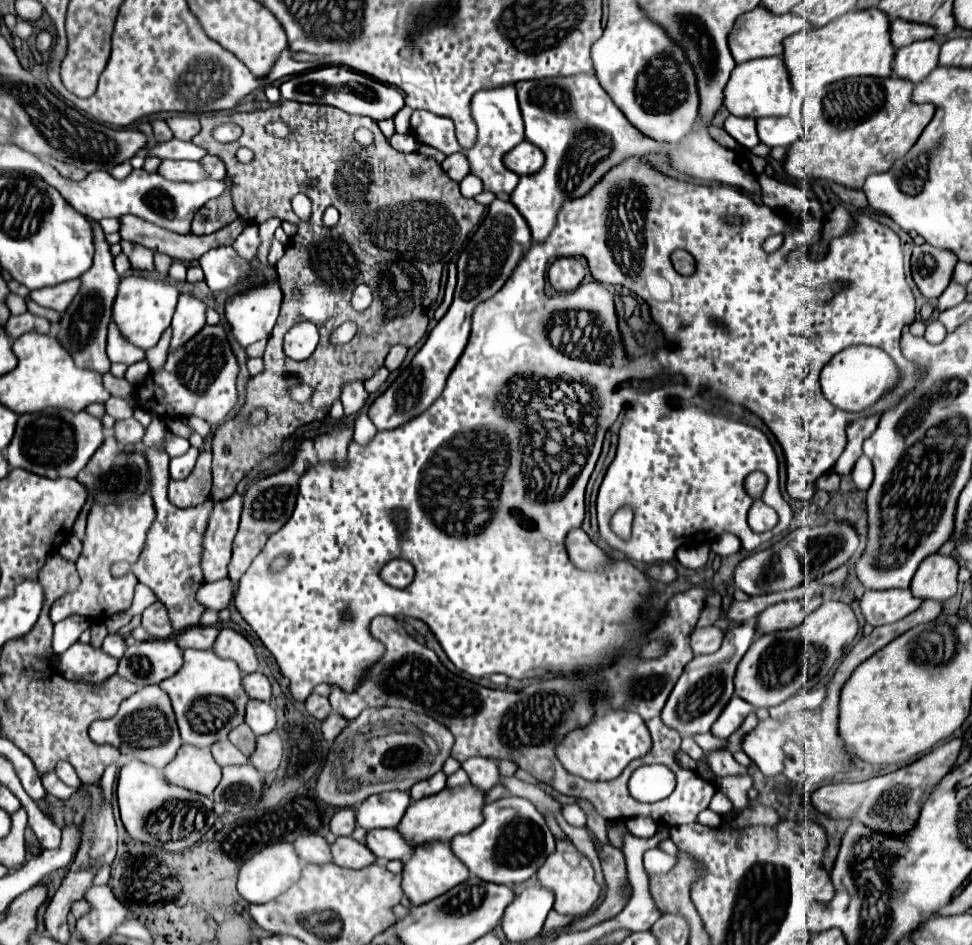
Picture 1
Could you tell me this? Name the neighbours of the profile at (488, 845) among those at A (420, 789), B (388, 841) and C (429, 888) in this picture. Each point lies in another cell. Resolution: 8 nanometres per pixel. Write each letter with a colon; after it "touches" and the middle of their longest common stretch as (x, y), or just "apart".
A: apart
B: apart
C: touches (458, 858)

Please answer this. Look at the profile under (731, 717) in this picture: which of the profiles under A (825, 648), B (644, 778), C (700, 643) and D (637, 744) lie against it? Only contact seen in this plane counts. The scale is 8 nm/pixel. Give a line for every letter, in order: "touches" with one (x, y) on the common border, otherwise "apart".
A: touches (746, 701)
B: apart
C: apart
D: apart

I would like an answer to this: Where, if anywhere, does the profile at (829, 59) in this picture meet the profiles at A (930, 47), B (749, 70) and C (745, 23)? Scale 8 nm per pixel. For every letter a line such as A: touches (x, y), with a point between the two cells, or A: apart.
A: touches (892, 61)
B: touches (788, 71)
C: touches (787, 37)

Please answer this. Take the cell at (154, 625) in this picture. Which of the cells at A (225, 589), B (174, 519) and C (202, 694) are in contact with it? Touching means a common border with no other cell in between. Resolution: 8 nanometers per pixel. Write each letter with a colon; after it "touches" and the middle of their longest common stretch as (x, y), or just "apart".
A: apart
B: touches (166, 613)
C: apart

